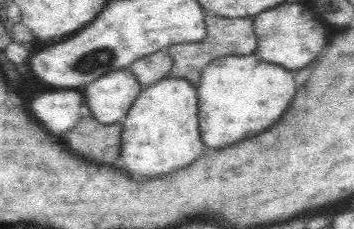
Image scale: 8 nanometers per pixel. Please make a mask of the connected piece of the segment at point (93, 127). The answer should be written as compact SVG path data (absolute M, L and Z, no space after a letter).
M81 117L79 123L64 133L63 144L74 153L96 164L114 165L120 154L120 123L100 125L94 117Z

